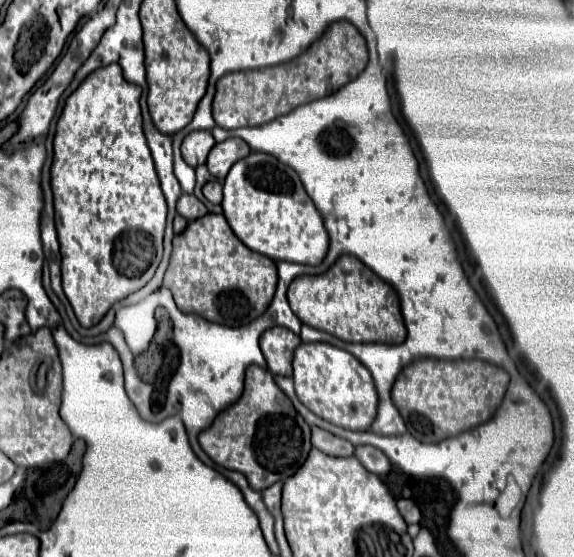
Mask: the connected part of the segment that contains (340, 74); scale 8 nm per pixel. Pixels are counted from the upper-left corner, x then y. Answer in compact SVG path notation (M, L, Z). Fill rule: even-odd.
M337 21L329 25L321 39L317 39L305 53L289 63L227 73L217 81L217 93L213 99L213 117L219 127L237 129L265 125L275 117L281 117L303 103L327 97L353 81L367 65L365 37L349 23Z

